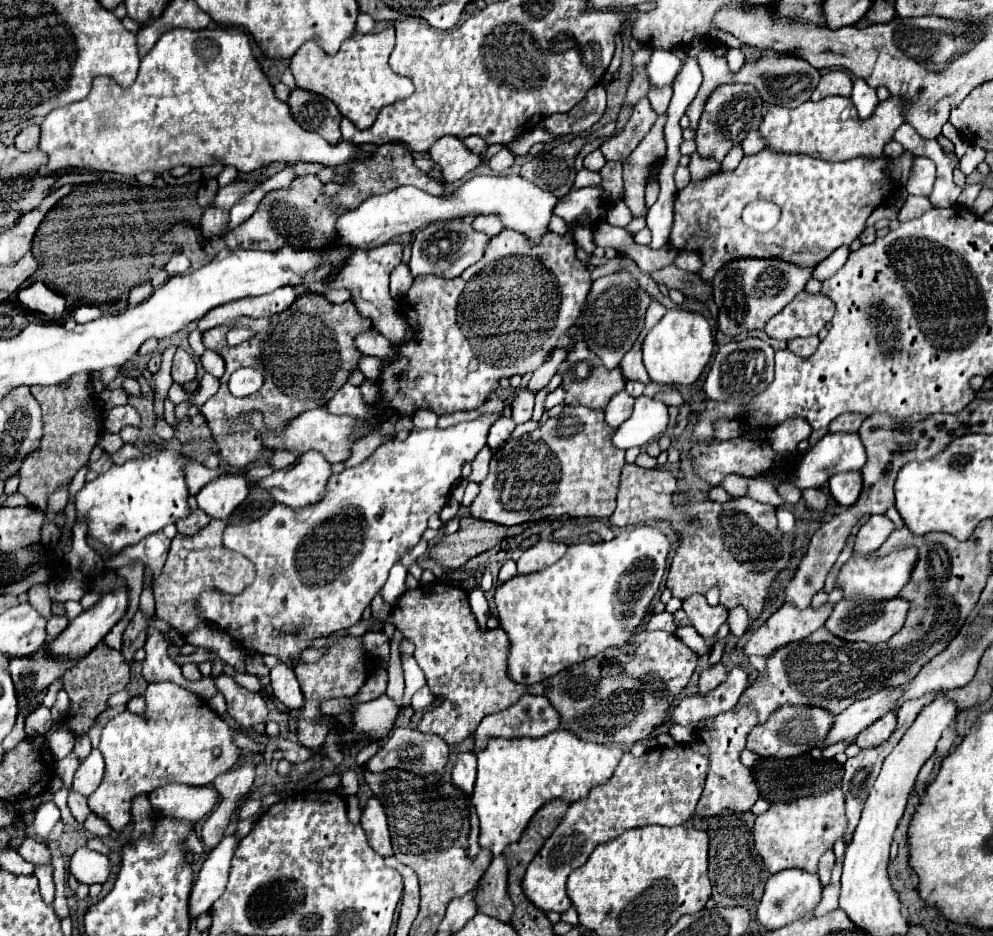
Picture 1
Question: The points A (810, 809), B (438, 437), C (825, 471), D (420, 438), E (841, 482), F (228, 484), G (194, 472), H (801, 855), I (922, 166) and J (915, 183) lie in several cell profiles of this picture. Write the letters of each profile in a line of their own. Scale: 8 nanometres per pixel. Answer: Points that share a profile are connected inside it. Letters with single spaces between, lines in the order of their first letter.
A H
B D
C
E
F
G
I J

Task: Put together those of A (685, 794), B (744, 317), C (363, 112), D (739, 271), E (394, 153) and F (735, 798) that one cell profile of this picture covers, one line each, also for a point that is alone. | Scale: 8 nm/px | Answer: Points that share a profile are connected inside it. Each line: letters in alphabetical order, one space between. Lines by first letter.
A
B D
C
E
F

